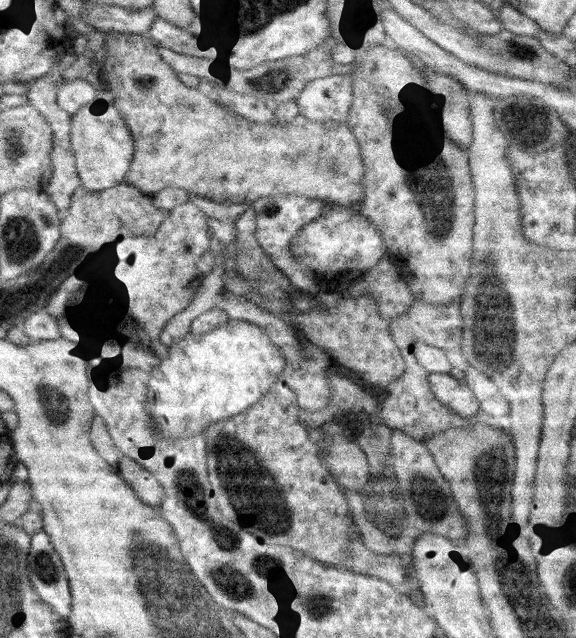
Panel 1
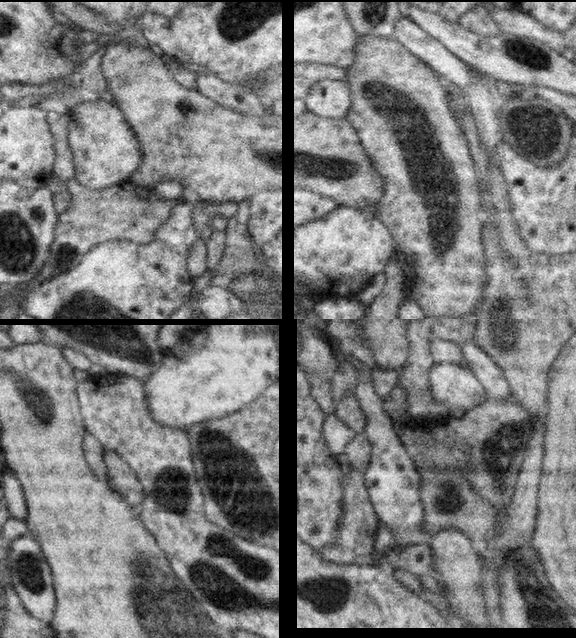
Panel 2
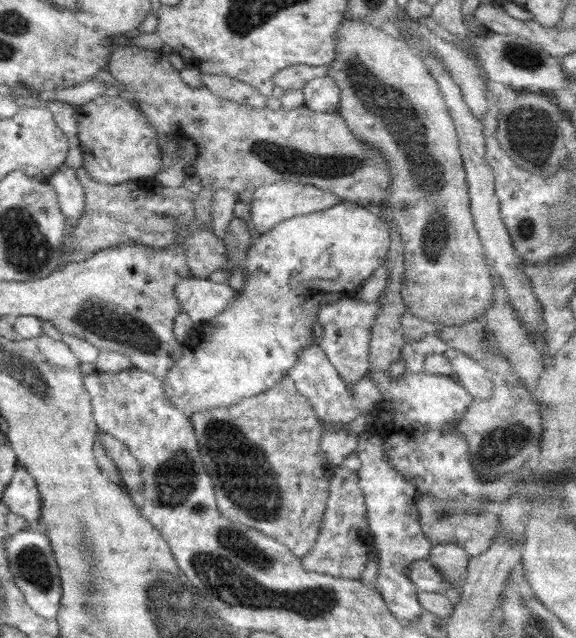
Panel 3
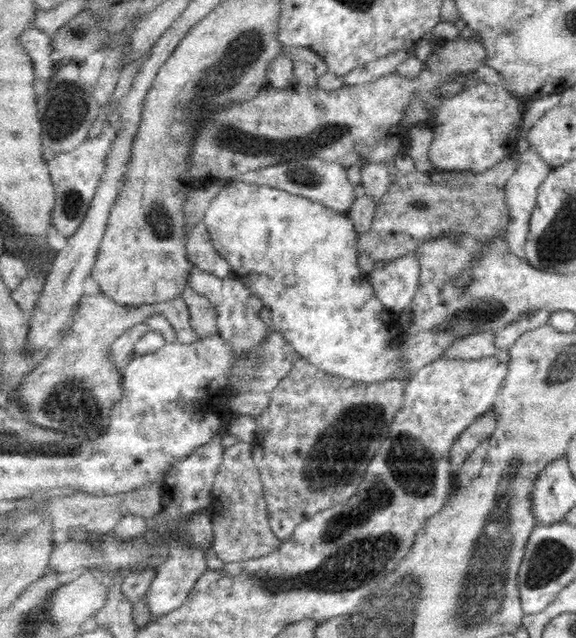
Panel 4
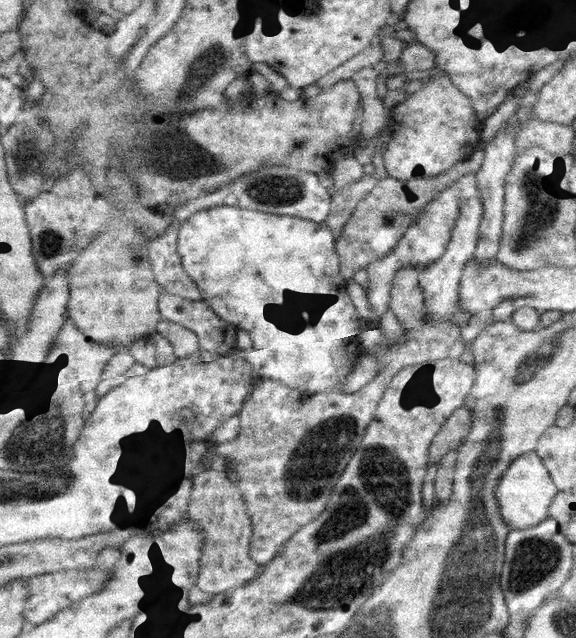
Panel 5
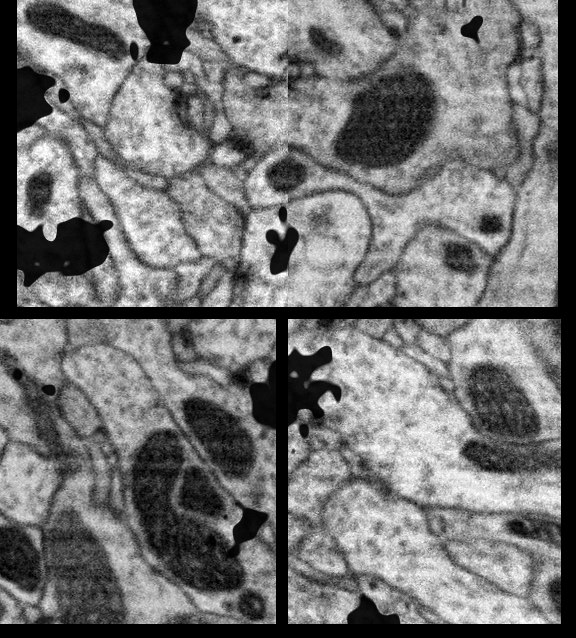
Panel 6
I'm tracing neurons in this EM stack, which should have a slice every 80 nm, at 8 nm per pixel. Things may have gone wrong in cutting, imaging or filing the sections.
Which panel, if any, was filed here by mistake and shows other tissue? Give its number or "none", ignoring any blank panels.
none

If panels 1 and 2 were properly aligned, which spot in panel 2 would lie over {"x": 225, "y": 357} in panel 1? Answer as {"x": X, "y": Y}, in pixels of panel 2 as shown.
{"x": 215, "y": 363}

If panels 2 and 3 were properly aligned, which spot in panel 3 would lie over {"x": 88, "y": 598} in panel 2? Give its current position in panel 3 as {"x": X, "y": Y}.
{"x": 98, "y": 592}

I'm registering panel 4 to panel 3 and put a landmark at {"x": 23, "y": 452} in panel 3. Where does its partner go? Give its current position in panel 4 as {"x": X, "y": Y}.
{"x": 560, "y": 446}

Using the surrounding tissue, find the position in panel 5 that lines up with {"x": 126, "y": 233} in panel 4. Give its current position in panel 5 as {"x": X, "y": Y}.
{"x": 100, "y": 266}

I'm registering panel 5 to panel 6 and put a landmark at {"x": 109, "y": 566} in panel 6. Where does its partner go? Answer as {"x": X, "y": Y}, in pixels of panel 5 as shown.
{"x": 437, "y": 578}

